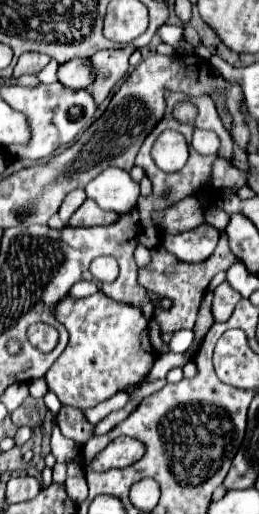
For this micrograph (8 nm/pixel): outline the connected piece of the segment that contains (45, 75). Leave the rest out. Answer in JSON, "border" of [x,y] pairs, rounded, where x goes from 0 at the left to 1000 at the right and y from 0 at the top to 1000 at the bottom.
{"border":[[[197,115],[158,138],[143,138],[135,146],[143,146],[143,154],[158,158],[158,161],[205,161],[205,158],[220,158],[220,130],[228,130],[228,123],[212,119],[212,115]]]}

